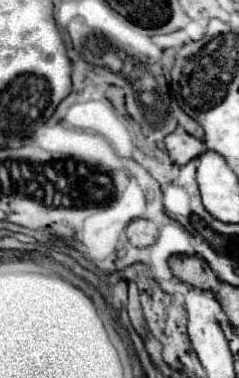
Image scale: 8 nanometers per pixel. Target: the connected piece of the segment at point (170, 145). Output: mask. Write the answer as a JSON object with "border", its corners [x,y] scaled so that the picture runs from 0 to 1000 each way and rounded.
{"border":[[[741,344],[715,349],[707,360],[690,360],[690,392],[707,418],[741,434],[741,439],[774,439],[782,429],[799,429],[808,418],[824,418],[841,407],[841,370],[824,370],[816,360]]]}

